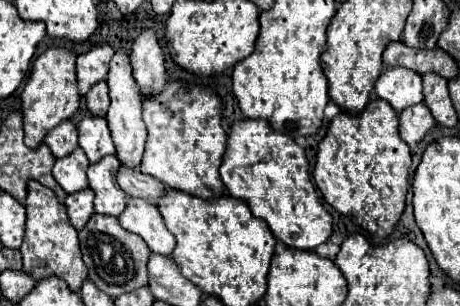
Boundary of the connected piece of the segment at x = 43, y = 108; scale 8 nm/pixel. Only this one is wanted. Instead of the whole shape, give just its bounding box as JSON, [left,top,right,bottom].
[21,46,81,148]

